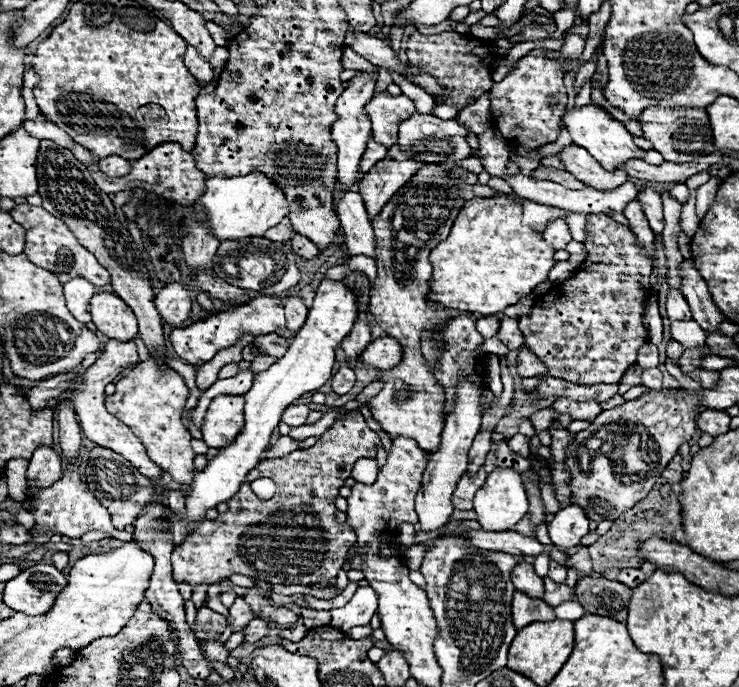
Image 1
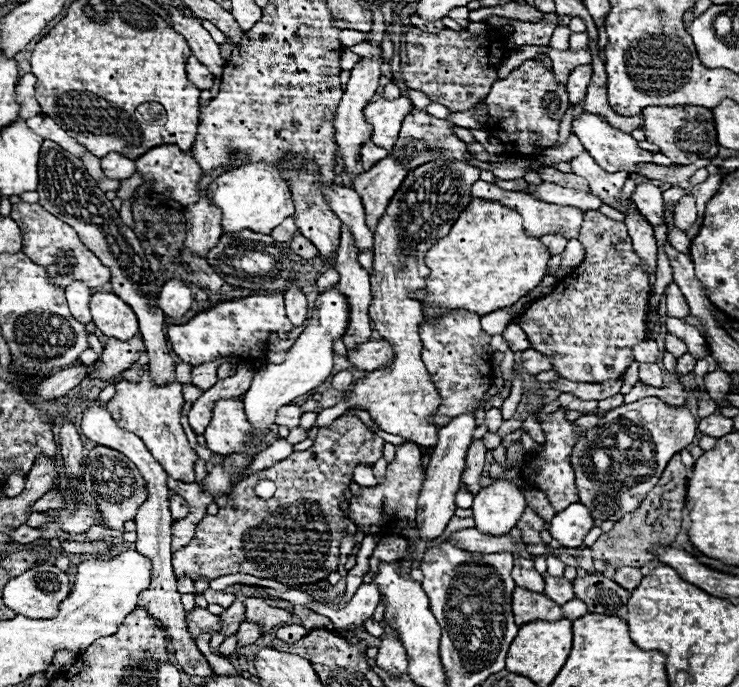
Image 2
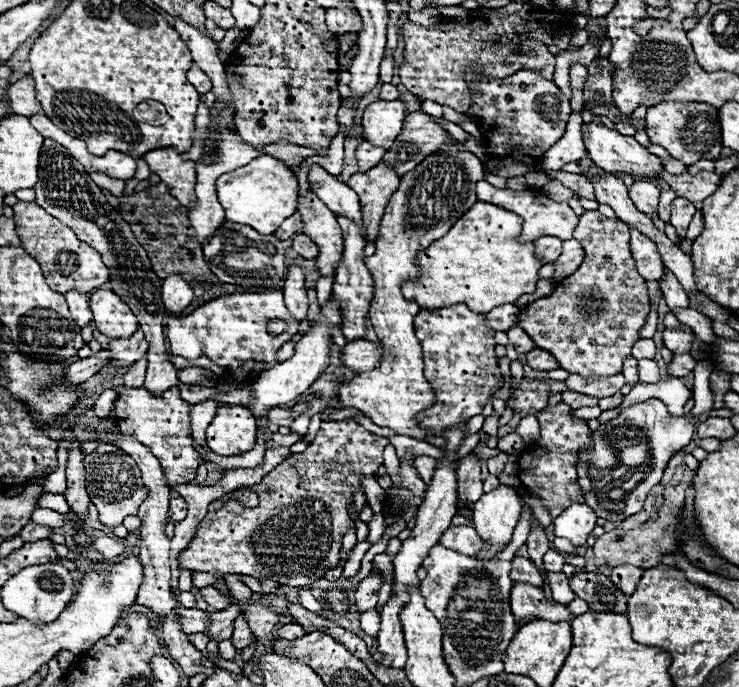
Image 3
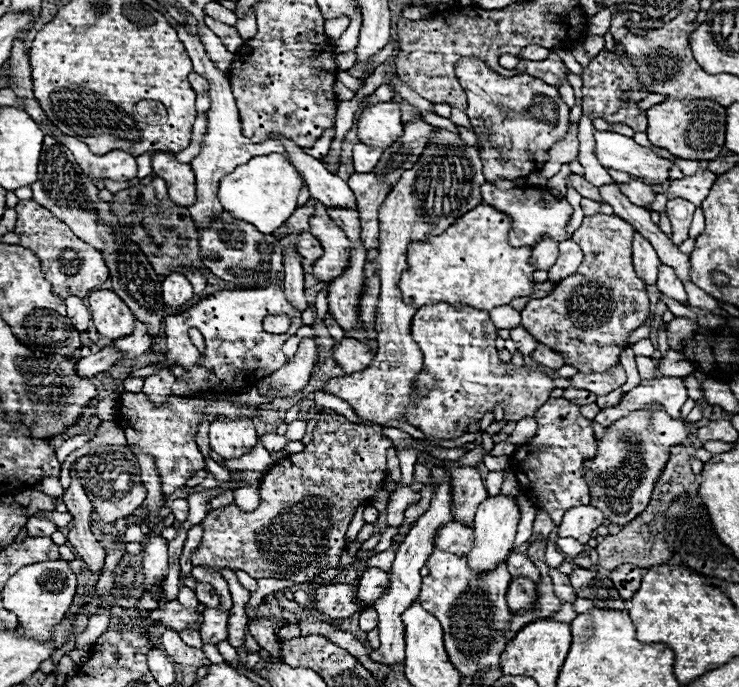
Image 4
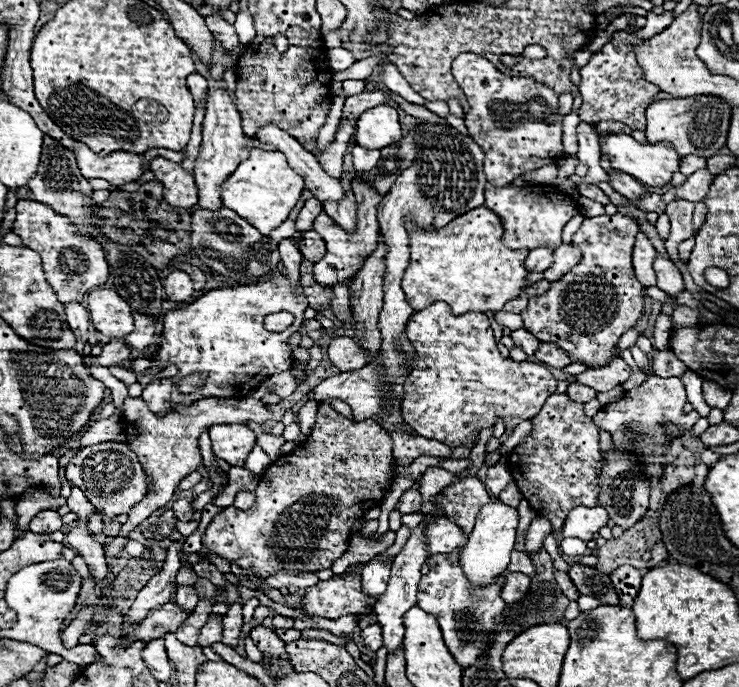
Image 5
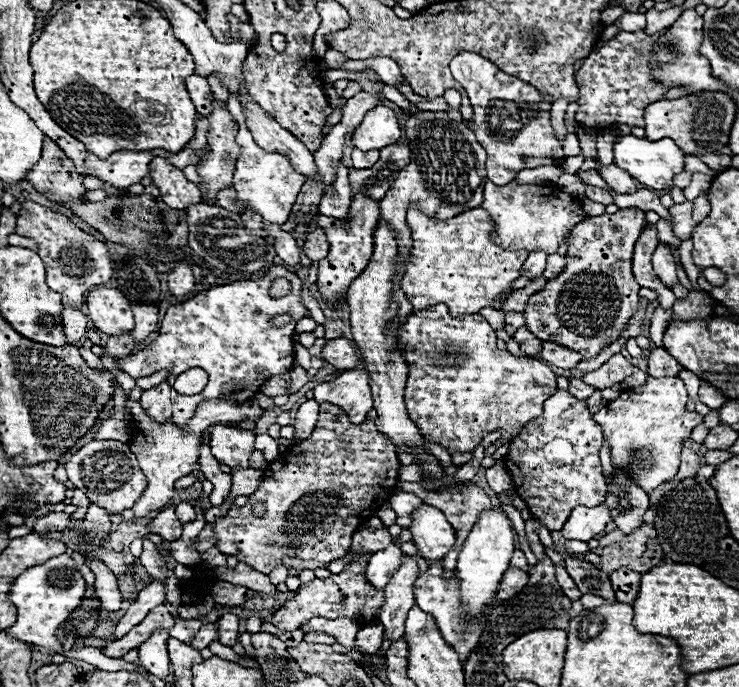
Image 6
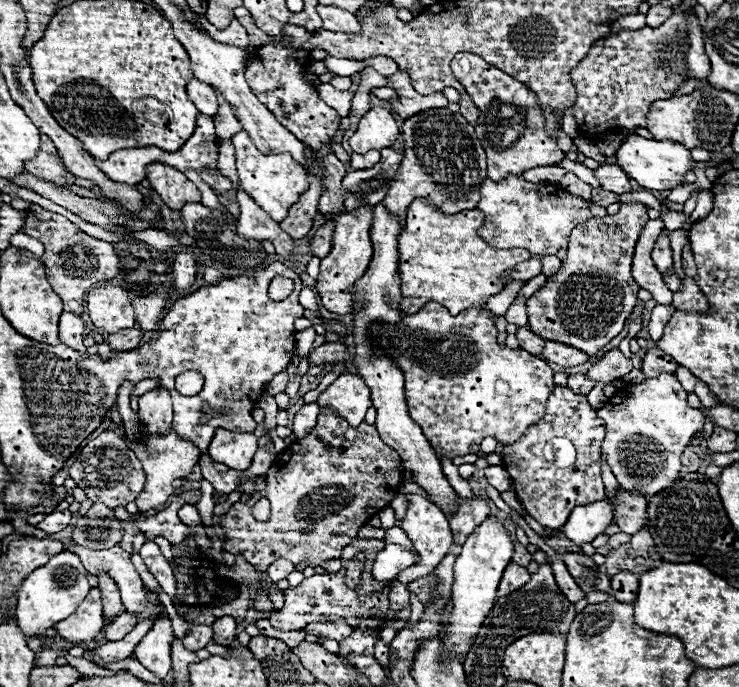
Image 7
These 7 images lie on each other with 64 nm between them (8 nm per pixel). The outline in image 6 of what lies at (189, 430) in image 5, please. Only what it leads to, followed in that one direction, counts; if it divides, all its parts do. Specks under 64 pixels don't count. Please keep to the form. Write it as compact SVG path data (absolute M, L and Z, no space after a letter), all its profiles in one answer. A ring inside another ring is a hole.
M252 398L244 404L232 402L232 400L204 400L196 406L194 416L190 418L190 422L186 424L186 428L176 426L172 420L166 420L162 424L158 424L156 420L152 420L140 402L136 400L128 400L126 408L132 414L134 426L132 426L132 438L130 438L130 450L138 456L140 468L146 474L148 480L148 488L144 490L140 502L136 502L136 506L132 506L134 510L134 520L140 520L144 516L148 516L154 510L160 510L162 506L168 504L168 500L172 498L174 492L174 482L182 476L188 476L190 472L194 472L194 466L198 464L200 458L200 438L202 432L208 430L214 422L242 422L242 420L254 420L258 422L264 416L264 410L260 408L258 400Z

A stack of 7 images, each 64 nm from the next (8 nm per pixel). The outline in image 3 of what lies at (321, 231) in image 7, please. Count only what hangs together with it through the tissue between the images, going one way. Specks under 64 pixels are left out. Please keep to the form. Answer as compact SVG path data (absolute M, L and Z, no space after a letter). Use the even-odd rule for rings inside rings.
M296 234L292 240L292 248L306 260L312 260L318 256L318 246L306 234Z

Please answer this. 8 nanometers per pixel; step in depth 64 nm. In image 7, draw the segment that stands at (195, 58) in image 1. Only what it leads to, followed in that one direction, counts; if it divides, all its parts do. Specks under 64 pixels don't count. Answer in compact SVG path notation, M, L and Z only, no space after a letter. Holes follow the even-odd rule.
M192 78L192 80L188 82L188 86L186 86L186 88L188 88L188 98L196 104L196 108L198 108L198 112L200 112L200 114L216 116L218 100L216 100L214 90L212 90L208 84L204 84L204 82L200 82L200 80Z

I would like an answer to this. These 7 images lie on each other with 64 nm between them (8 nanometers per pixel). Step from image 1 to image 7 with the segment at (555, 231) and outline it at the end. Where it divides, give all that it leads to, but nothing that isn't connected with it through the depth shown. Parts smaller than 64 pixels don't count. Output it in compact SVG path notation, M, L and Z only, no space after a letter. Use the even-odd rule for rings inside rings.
M532 254L532 258L528 262L522 262L520 266L516 266L516 270L512 270L512 276L508 282L512 280L522 280L528 282L530 278L542 274L542 256L540 254Z

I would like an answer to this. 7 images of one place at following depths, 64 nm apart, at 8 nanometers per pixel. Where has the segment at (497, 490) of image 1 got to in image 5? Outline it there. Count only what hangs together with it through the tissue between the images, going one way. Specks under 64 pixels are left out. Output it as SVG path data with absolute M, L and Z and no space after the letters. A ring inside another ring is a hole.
M492 500L484 504L476 516L476 526L470 532L470 540L460 554L460 564L464 566L464 574L472 578L472 582L492 582L496 574L502 574L510 562L510 552L514 550L518 526L518 512L500 500Z

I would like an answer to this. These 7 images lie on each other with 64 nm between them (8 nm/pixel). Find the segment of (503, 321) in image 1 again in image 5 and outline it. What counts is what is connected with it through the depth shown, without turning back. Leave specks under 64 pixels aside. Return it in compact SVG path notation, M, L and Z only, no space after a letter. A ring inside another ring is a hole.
M524 328L512 330L510 338L514 340L514 346L516 346L516 348L520 348L520 350L524 350L528 356L534 356L536 346L540 346L540 340L538 340L536 336L528 334L528 330L524 330Z

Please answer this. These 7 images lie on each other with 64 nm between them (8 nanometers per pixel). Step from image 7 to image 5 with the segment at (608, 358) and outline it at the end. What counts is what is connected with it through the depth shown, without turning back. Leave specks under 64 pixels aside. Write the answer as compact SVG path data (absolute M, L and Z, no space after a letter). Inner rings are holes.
M618 356L608 366L600 368L600 370L586 370L586 372L578 374L576 382L584 384L596 392L608 392L608 390L624 384L628 380L628 376L630 376L630 368Z

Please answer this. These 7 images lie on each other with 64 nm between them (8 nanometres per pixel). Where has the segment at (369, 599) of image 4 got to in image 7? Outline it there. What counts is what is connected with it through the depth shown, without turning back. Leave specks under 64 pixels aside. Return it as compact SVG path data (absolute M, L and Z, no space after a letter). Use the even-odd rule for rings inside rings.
M386 544L380 550L372 564L372 576L378 582L392 582L402 570L416 564L416 558L410 550L402 548L400 544Z

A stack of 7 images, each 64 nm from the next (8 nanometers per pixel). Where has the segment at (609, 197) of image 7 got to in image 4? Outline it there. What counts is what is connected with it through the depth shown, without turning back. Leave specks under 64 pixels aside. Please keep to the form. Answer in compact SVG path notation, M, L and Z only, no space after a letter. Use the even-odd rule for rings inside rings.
M568 174L566 176L566 184L572 186L578 194L582 194L584 198L590 198L590 200L598 200L600 202L600 194L598 194L598 188L592 186L590 182L584 180L584 176L578 176L578 174Z

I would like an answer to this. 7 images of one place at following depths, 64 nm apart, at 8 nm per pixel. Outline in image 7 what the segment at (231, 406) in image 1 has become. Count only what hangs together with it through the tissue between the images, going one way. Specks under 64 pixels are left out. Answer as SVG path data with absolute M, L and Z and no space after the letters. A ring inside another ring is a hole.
M218 428L210 442L210 456L214 462L226 464L232 470L248 470L254 452L256 452L256 436L250 432L230 432Z

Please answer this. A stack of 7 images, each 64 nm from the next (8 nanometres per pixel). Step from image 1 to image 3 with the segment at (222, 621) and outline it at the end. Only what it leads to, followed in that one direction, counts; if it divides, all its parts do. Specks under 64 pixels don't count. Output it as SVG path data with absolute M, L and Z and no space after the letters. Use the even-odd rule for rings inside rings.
M178 606L178 612L180 612L180 624L182 624L182 630L184 630L186 634L206 632L206 628L210 626L210 618L208 618L208 612L204 612L204 610Z

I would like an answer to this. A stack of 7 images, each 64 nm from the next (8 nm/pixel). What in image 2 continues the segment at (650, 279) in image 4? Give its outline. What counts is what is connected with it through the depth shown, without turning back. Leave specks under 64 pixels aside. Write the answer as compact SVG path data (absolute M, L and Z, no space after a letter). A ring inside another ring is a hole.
M630 204L630 210L626 214L626 226L632 236L632 244L636 254L640 256L642 264L650 274L656 272L656 240L652 226L642 218L642 214L636 210L636 204Z

